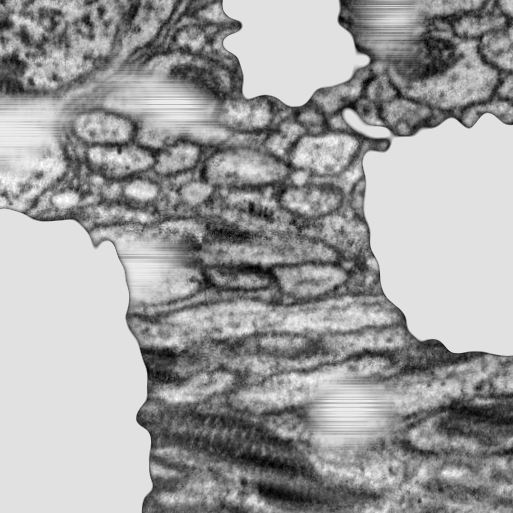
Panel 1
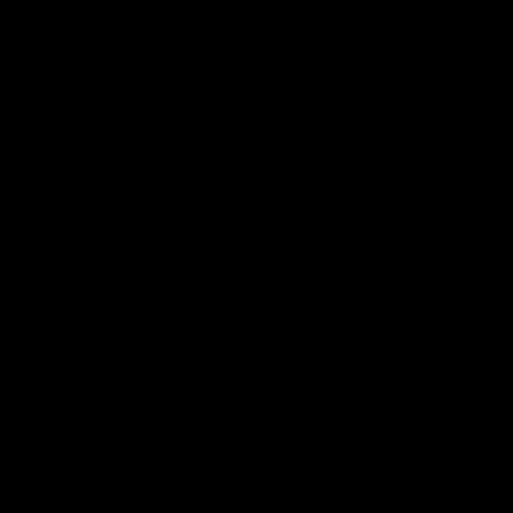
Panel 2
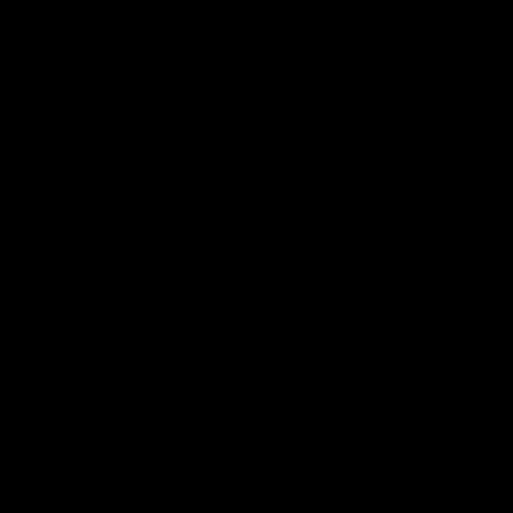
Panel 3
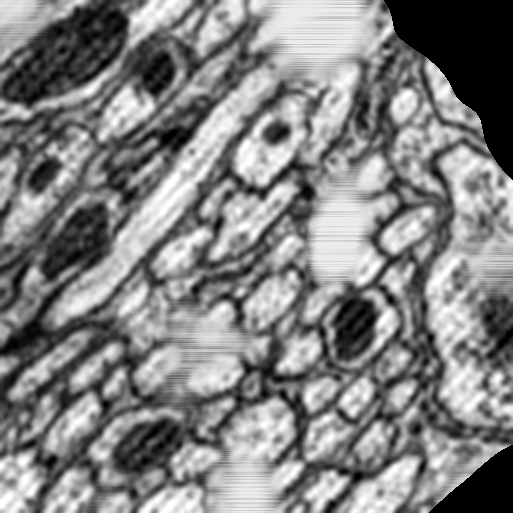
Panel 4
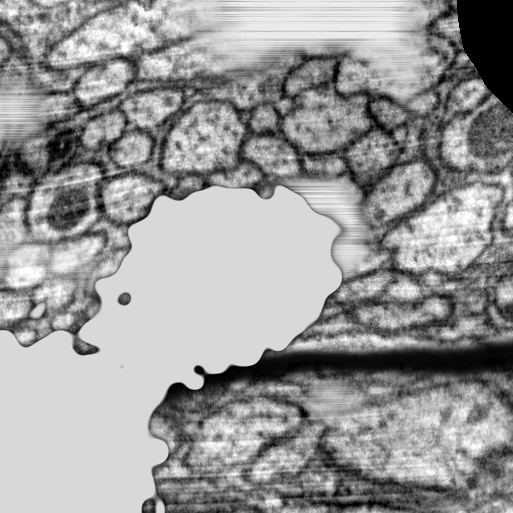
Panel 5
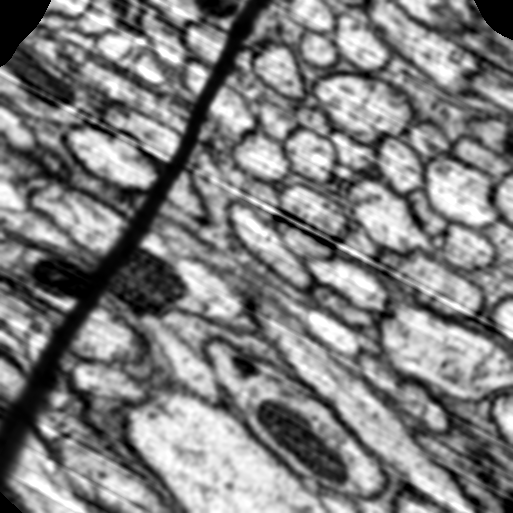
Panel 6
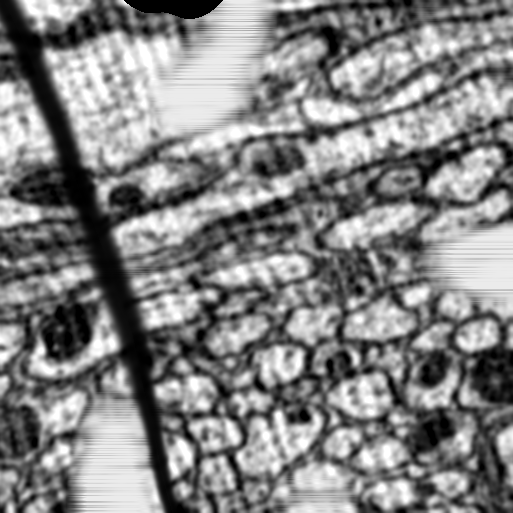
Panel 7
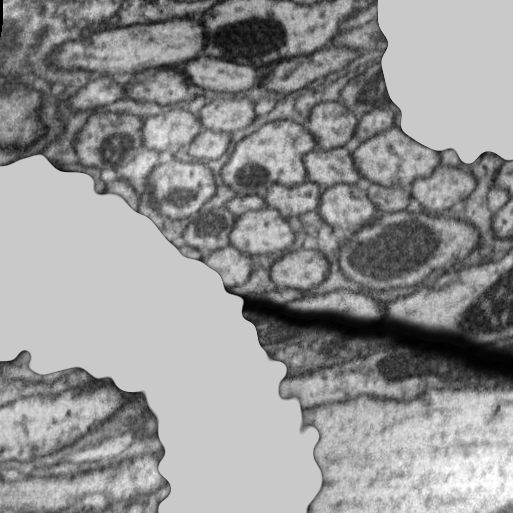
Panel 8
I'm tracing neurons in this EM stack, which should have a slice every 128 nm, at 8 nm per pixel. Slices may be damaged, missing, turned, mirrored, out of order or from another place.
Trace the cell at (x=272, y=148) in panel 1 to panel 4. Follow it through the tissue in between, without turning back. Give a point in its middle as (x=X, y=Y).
(x=255, y=353)

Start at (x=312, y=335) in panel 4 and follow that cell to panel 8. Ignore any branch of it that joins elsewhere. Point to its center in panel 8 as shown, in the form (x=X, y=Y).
(x=181, y=189)

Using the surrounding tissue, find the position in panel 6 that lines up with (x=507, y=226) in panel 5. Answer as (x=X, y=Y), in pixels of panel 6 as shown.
(x=510, y=408)

